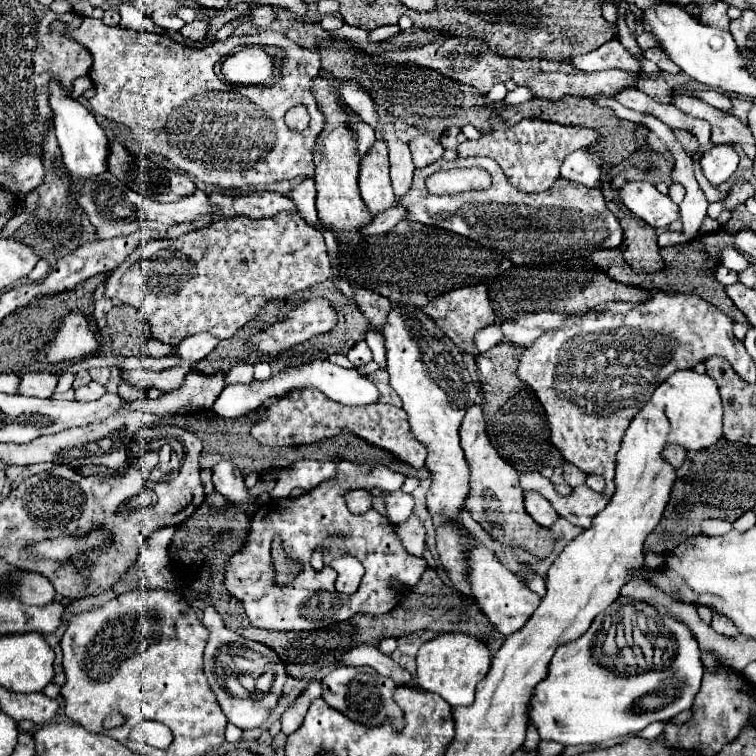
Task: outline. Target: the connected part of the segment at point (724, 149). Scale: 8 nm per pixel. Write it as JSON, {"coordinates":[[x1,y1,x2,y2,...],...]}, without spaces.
{"coordinates":[[731,144,713,146,701,158,703,174,713,186,719,186,721,182,729,180,737,170,737,164,739,164,739,154]]}

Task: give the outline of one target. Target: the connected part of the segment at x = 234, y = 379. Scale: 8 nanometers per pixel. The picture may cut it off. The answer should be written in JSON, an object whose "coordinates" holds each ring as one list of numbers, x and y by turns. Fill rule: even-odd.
{"coordinates":[[237,362,229,374,227,374,227,386,237,384,237,382,253,382,253,364,251,362]]}

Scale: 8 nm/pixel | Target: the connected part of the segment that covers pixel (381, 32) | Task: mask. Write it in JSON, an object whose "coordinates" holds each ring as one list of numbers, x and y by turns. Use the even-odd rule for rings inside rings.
{"coordinates":[[381,26,381,28,373,30,369,38,371,38,373,42,375,42,375,40,387,40,387,38,393,38,393,36,399,34,399,32,401,32,399,26]]}

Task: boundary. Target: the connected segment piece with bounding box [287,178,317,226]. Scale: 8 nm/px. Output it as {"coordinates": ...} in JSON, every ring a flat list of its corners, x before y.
{"coordinates":[[307,178,303,180,295,190,287,192,287,198,295,202,297,206,297,214,303,216,311,226,317,224,317,208,315,208,315,180]]}

